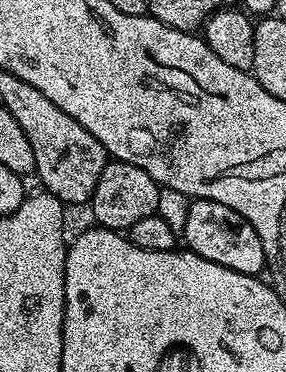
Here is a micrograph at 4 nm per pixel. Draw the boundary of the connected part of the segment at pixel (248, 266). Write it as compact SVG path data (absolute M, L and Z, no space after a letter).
M195 199L190 202L183 243L199 257L207 257L207 261L215 261L227 269L235 269L235 273L260 276L266 270L263 241L259 241L259 233L255 233L252 225L243 217L239 217L235 209L219 205L219 201Z

